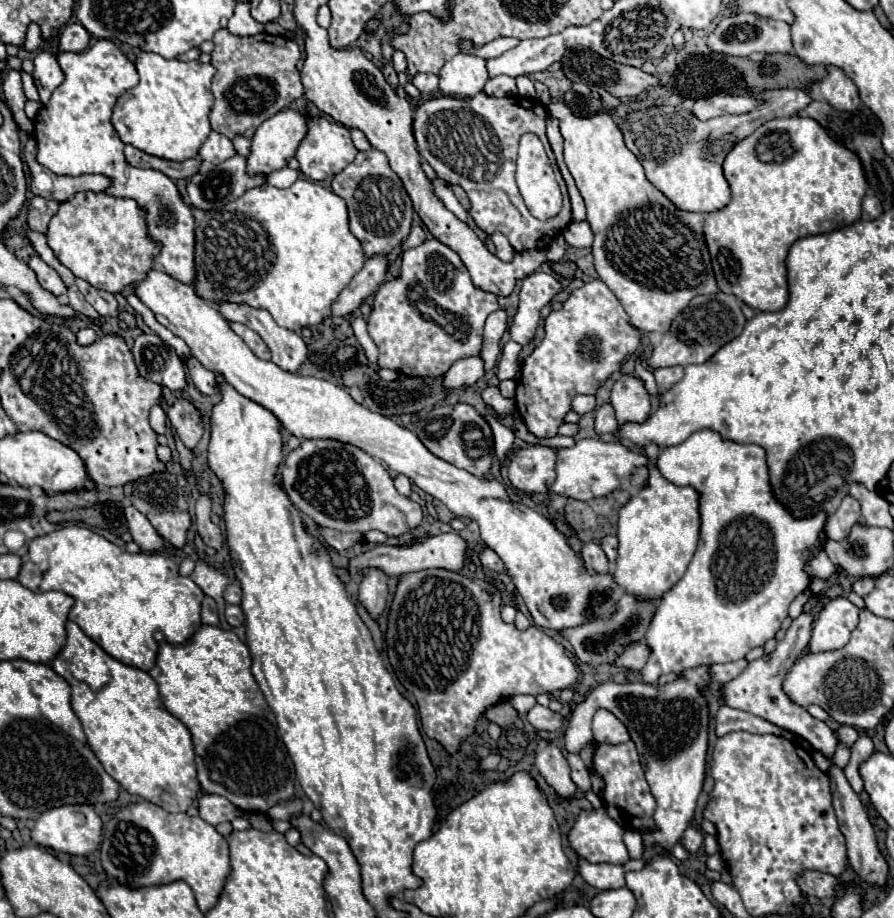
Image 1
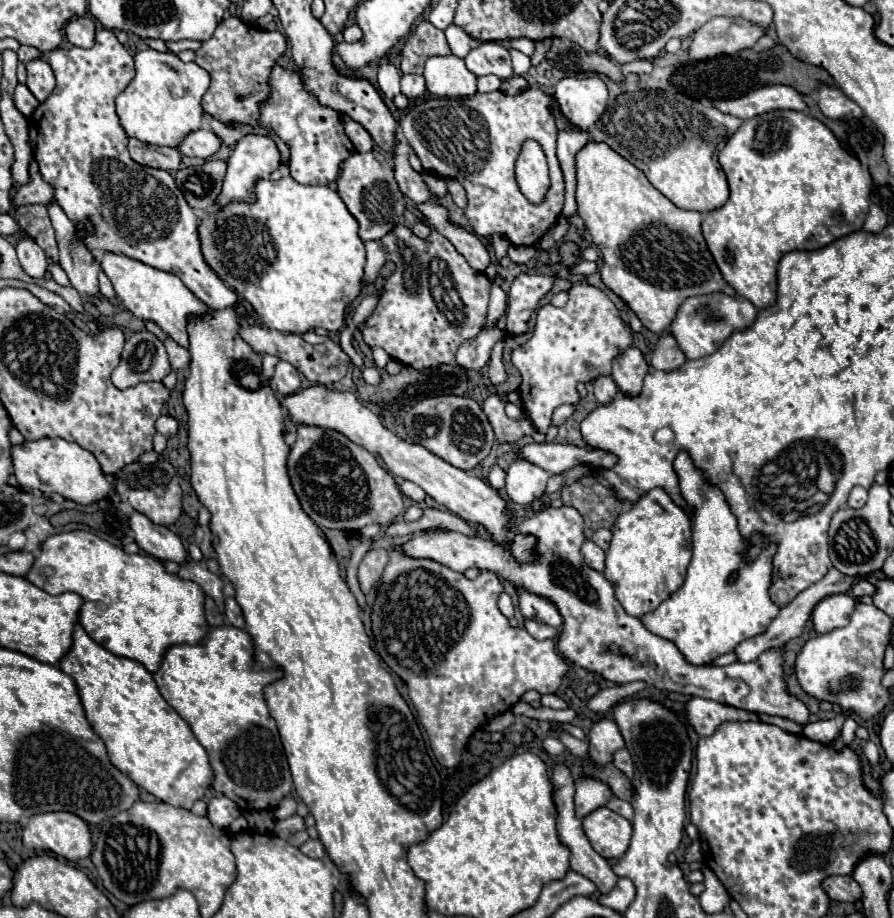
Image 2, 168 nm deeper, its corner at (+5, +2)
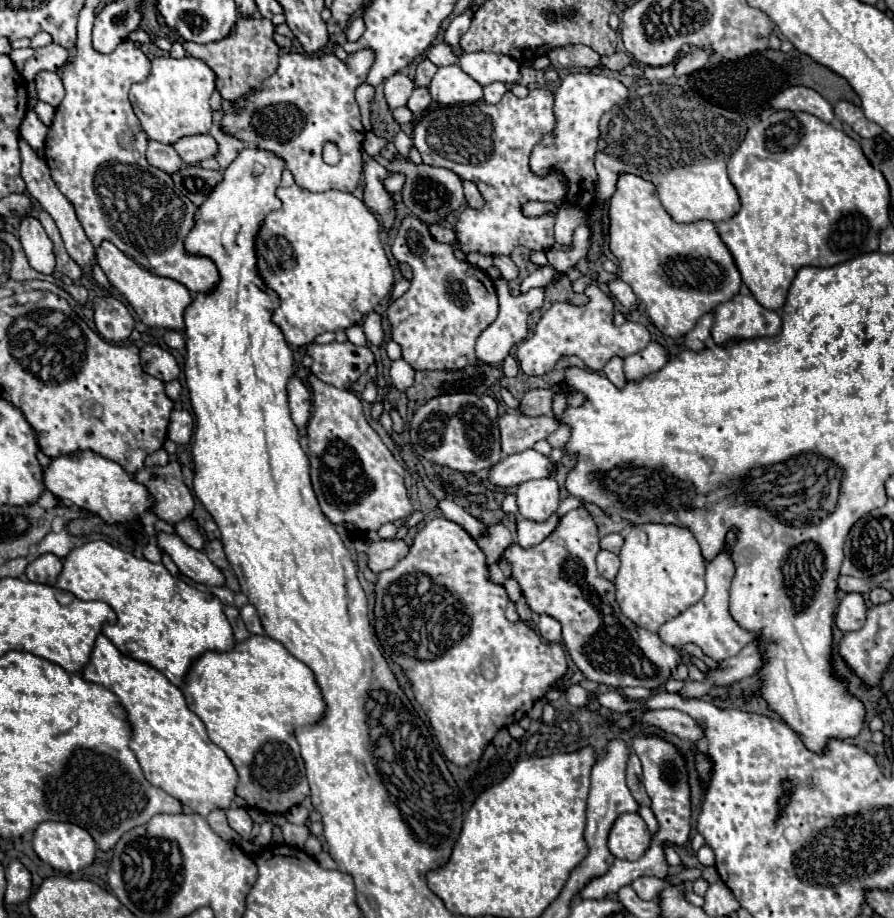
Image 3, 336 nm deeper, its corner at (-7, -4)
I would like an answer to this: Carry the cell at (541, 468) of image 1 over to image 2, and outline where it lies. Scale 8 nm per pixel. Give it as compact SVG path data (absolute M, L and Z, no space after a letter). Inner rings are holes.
M516 458L506 474L506 492L512 502L520 506L532 504L532 500L540 498L550 474L534 464L526 464L526 460Z

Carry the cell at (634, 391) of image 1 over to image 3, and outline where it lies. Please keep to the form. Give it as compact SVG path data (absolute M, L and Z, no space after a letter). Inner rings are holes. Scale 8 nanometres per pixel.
M650 342L644 350L624 358L624 374L628 382L638 382L642 380L646 374L654 374L656 370L660 370L664 364L668 362L666 352L660 344Z

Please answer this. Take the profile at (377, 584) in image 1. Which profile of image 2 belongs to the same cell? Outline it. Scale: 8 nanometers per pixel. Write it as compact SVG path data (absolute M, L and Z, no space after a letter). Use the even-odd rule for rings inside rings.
M374 548L366 552L366 556L358 566L358 580L364 592L368 592L382 578L386 564L388 564L388 550Z

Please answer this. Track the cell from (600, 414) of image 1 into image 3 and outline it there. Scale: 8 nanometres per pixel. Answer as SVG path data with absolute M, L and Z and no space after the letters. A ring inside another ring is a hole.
M612 358L606 366L604 366L604 374L606 374L606 378L614 384L614 386L618 386L618 388L622 388L622 386L626 386L626 378L624 378L624 372L622 372L622 358Z

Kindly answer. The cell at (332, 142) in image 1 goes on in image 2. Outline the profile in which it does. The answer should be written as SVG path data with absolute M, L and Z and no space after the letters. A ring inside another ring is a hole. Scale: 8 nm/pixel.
M274 64L270 70L270 96L260 104L260 126L272 128L290 148L290 176L298 184L334 184L340 166L354 154L354 146L344 132L344 118L338 110L318 102L302 84L302 74Z

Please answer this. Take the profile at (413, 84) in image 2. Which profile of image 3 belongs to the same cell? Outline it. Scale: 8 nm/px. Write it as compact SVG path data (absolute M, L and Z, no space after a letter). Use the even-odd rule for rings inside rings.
M414 88L410 100L408 100L408 108L414 112L414 114L420 114L428 108L428 104L432 102L430 98L430 90L428 88Z

